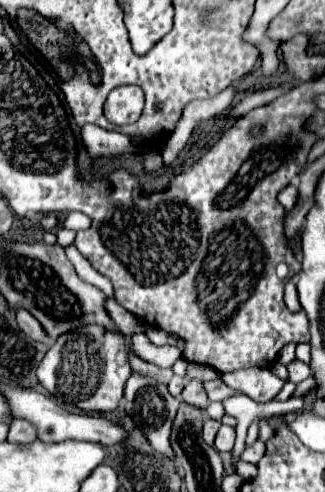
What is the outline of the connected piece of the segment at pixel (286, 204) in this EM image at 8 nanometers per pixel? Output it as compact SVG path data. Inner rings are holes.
M289 184L285 190L281 190L281 192L279 192L277 200L281 202L281 206L283 206L286 211L293 208L293 204L295 204L295 194L297 194L297 188L295 188L293 184Z

